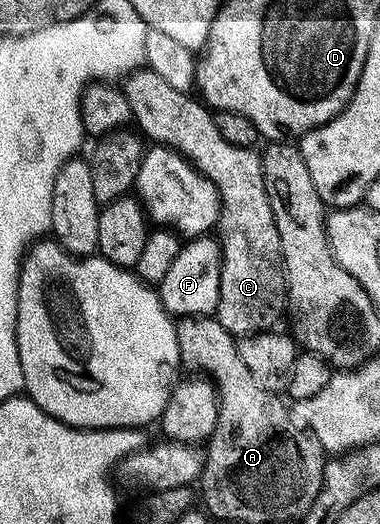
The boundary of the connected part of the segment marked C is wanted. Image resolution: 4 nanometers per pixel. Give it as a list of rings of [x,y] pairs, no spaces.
[[[139,68],[126,75],[120,89],[128,100],[137,129],[147,139],[150,137],[151,143],[177,150],[218,189],[222,202],[216,227],[218,245],[222,248],[218,323],[235,336],[261,334],[277,327],[274,325],[282,309],[285,311],[288,306],[286,272],[282,268],[280,232],[276,232],[268,204],[259,151],[228,144],[228,140],[220,136],[220,128],[216,128],[214,114],[197,97],[172,88],[168,80],[156,76],[149,68]]]

